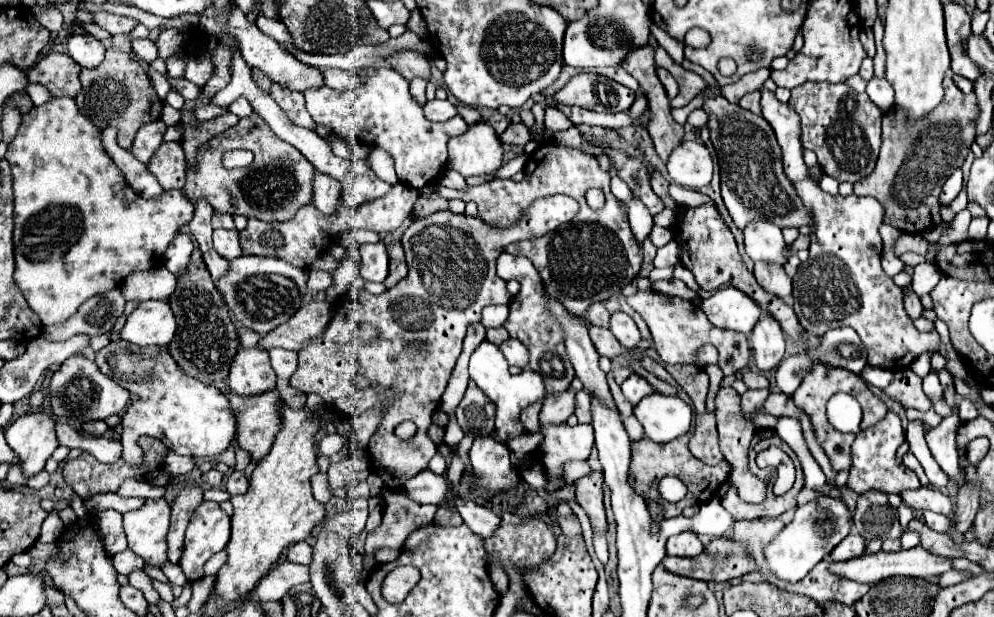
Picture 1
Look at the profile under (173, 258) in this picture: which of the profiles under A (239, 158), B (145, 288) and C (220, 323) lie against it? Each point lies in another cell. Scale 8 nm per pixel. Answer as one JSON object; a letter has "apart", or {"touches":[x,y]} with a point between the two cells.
{"A":"apart","B":{"touches":[169,270]},"C":{"touches":[188,265]}}

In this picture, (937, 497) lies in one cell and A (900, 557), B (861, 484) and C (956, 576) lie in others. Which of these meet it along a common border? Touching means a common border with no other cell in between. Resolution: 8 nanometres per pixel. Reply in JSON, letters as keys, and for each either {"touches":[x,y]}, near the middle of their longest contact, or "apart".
{"A":"apart","B":{"touches":[909,488]},"C":"apart"}

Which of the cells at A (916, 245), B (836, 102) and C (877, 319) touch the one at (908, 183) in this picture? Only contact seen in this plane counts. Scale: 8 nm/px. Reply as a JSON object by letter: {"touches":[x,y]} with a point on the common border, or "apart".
{"A":{"touches":[911,234]},"B":{"touches":[878,151]},"C":{"touches":[877,201]}}

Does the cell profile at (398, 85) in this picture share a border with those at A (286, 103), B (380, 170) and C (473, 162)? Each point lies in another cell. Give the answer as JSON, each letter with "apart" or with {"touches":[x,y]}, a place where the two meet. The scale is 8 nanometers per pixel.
{"A":{"touches":[307,110]},"B":{"touches":[391,157]},"C":{"touches":[447,144]}}

